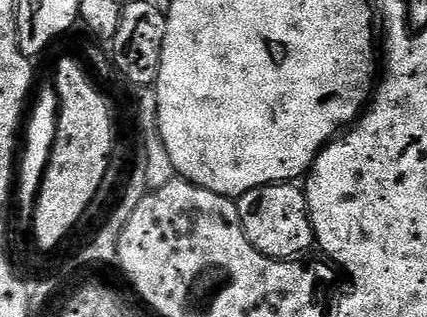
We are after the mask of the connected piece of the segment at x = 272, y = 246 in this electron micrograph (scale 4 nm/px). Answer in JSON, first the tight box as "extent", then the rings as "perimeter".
{"extent":[237,184,316,259],"perimeter":[[[298,184],[262,185],[243,194],[238,198],[237,204],[241,227],[245,231],[249,243],[253,243],[253,247],[257,247],[257,251],[261,251],[261,255],[295,259],[303,255],[299,253],[305,252],[310,245],[316,244],[311,216],[307,210],[307,194]]]}

